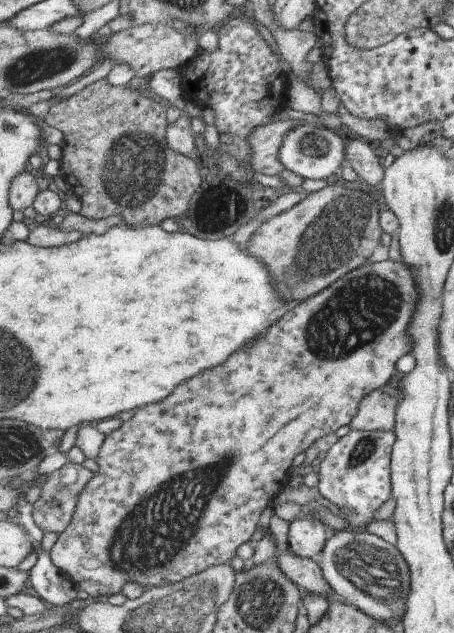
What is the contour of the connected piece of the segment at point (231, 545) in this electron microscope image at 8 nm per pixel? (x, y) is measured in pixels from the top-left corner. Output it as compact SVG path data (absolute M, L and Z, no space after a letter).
M384 260L375 264L367 264L353 269L342 277L335 285L320 292L316 297L303 301L282 317L280 322L272 326L272 330L248 346L234 354L224 366L216 370L206 370L196 378L190 378L172 396L168 396L158 404L139 409L134 417L122 424L117 431L107 436L100 457L97 459L98 471L80 496L80 504L70 528L59 536L51 550L54 564L63 571L73 584L90 594L91 599L123 592L127 582L140 582L142 586L158 588L162 584L178 584L218 565L228 564L238 556L242 544L251 542L258 532L262 514L271 508L274 500L289 484L294 471L294 460L298 454L310 450L316 442L326 436L336 434L342 426L351 425L360 412L360 404L368 394L380 390L392 378L392 366L402 354L412 352L412 338L408 332L408 324L412 322L412 314L416 314L416 302L420 294L416 288L416 278L412 278L412 270L400 260Z

